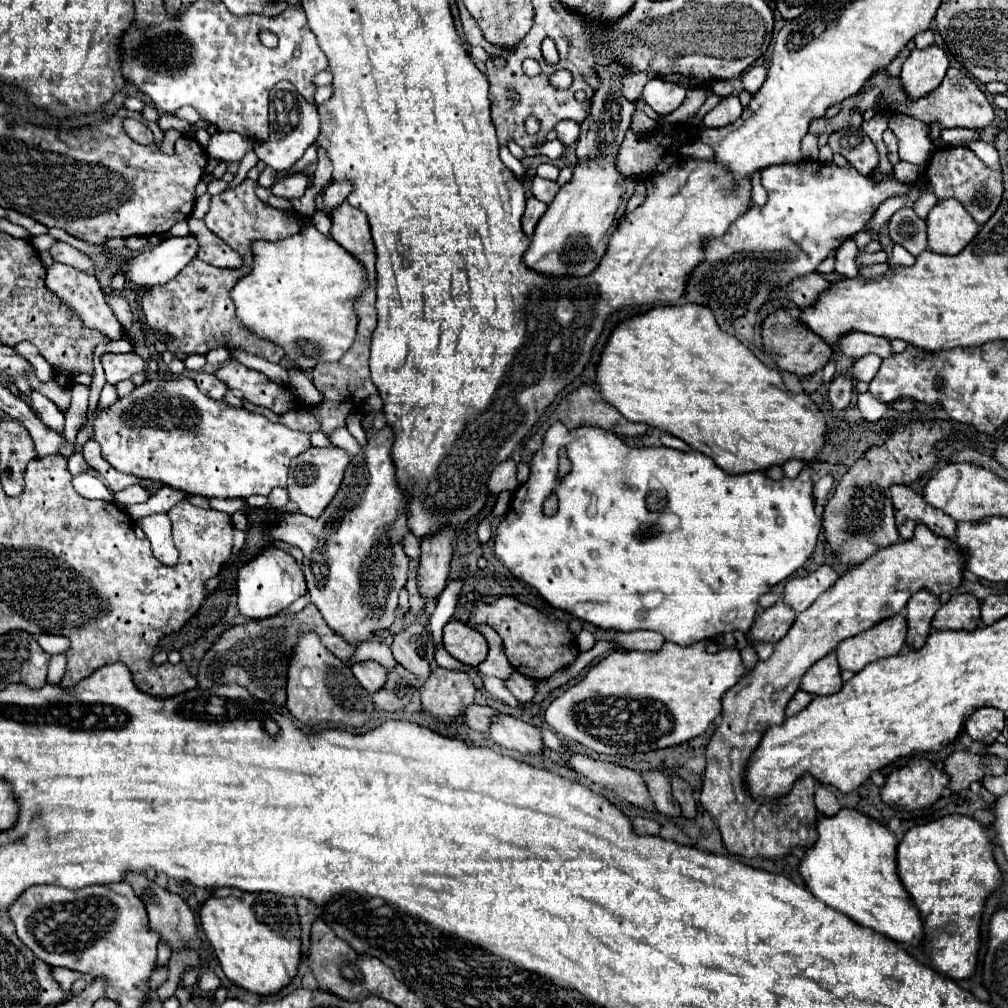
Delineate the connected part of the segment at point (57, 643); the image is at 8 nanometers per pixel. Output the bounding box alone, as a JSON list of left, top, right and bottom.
[37,633,69,653]

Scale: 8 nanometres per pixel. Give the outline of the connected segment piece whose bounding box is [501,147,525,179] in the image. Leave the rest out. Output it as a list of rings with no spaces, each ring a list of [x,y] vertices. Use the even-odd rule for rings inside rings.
[[[501,147],[501,161],[505,163],[505,167],[513,173],[513,175],[517,175],[519,179],[525,175],[525,167],[521,165],[521,161],[519,159],[515,159],[511,153],[509,153],[509,149],[507,147]]]

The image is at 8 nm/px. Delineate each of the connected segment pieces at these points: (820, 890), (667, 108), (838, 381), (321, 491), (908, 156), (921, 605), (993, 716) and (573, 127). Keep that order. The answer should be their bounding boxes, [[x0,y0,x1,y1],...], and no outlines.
[[799,809,923,947],[641,79,687,115],[829,375,853,409],[287,445,349,517],[889,113,933,167],[907,591,941,649],[965,707,1003,745],[555,121,579,145]]

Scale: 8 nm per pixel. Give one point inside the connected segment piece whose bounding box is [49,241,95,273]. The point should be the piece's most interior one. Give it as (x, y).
(63, 252)

